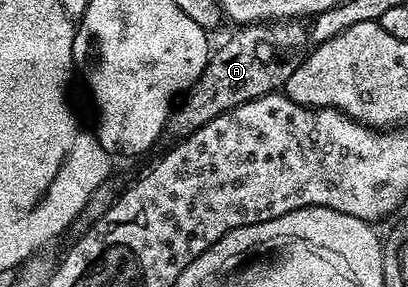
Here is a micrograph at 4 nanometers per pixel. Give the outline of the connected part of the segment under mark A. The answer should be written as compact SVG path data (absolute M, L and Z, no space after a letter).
M259 22L256 24L248 24L237 29L238 33L235 34L231 40L226 40L223 42L222 45L217 45L216 51L211 55L209 62L206 64L206 68L200 74L200 78L197 82L194 83L193 86L189 88L189 90L185 93L184 99L181 101L182 108L175 107L173 111L170 113L170 119L167 120L166 126L164 129L165 135L168 137L174 136L173 138L185 138L190 136L194 133L194 131L199 128L200 126L204 126L207 124L212 118L216 118L222 112L227 112L228 110L232 110L236 106L240 106L244 102L252 102L256 98L260 98L261 96L266 96L270 92L279 91L285 84L288 82L288 78L292 78L292 70L296 70L296 66L298 65L299 61L297 59L292 58L291 60L286 60L289 58L290 55L293 54L297 48L307 47L308 44L308 32L305 27L303 28L290 28L294 26L287 26L285 23L282 22Z

